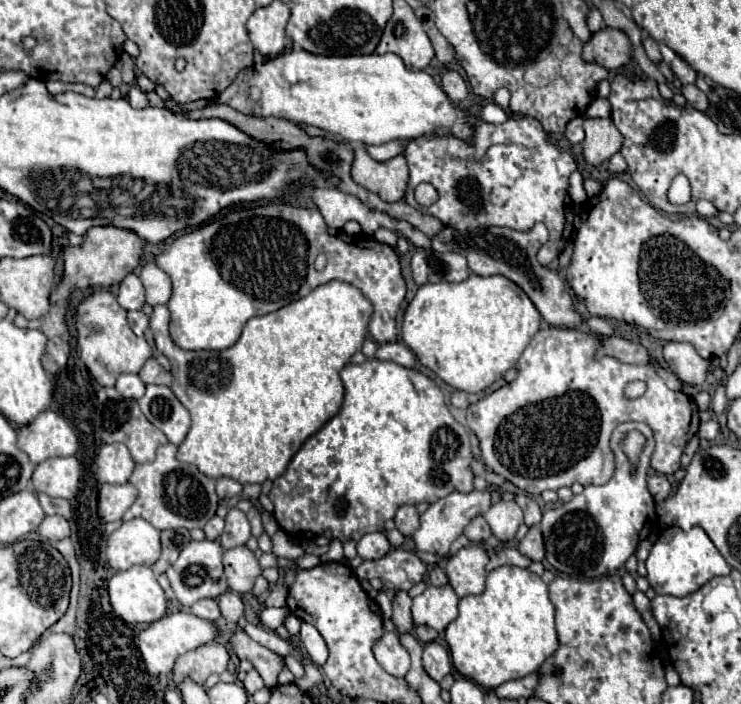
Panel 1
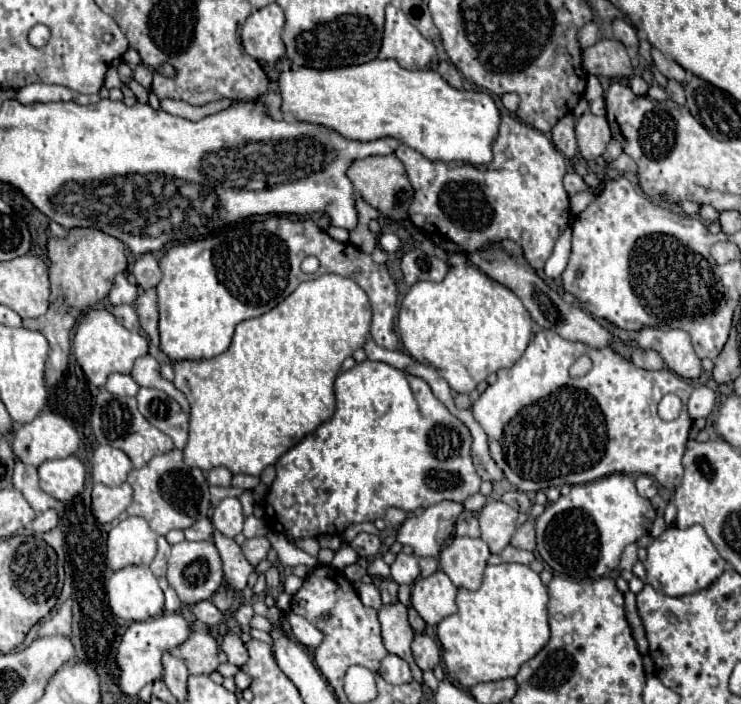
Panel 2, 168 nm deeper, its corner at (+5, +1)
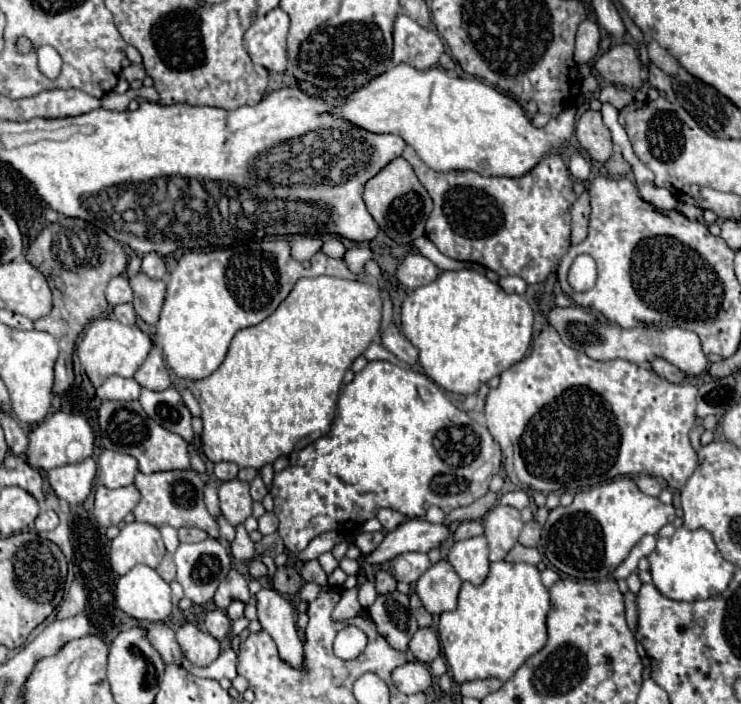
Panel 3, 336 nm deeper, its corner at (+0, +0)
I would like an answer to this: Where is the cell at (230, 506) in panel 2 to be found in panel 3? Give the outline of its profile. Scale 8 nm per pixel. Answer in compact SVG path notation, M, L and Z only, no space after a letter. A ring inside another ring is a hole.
M238 479L226 481L220 485L220 509L222 515L228 519L230 525L238 527L246 521L246 517L252 515L252 499L248 493L248 483L242 483Z

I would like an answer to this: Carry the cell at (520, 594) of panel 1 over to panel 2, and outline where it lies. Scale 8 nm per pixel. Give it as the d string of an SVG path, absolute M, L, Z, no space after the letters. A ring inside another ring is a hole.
M497 564L487 566L483 574L483 584L479 590L471 592L461 588L457 592L457 612L443 618L437 626L437 638L443 646L443 662L447 666L449 678L461 688L469 688L477 682L493 682L503 678L513 678L523 662L533 658L549 640L547 624L547 588L543 586L537 572L523 564Z

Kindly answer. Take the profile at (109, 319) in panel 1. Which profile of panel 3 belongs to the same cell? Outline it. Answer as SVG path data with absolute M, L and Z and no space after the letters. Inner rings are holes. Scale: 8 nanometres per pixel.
M102 317L102 319L92 321L84 329L84 333L80 335L78 345L76 345L80 365L84 367L88 379L92 381L94 387L100 387L104 383L104 379L110 375L132 377L136 373L136 369L144 363L150 349L152 349L152 341L146 333L142 333L138 327L122 325L110 317Z

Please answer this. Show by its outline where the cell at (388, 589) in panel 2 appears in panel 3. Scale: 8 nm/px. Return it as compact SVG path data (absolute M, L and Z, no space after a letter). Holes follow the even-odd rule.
M378 571L376 573L376 591L380 595L394 593L396 591L396 579L390 573L386 573L386 571Z

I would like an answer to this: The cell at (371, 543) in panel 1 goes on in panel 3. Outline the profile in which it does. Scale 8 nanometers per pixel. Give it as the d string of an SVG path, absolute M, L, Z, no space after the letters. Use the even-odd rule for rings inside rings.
M358 533L356 535L356 539L354 539L354 545L362 551L362 555L370 555L380 543L382 543L382 539L384 539L384 533Z

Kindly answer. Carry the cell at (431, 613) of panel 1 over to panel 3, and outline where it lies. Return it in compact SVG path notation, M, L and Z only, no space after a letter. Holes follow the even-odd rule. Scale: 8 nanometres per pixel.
M438 561L418 579L416 593L430 615L440 615L456 609L460 587L462 581L452 565L448 561Z

